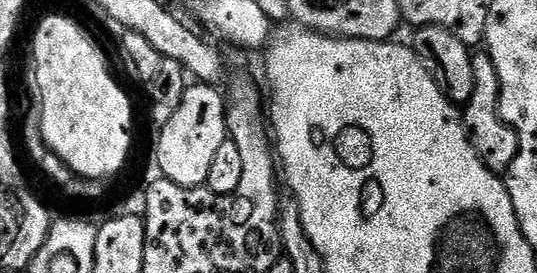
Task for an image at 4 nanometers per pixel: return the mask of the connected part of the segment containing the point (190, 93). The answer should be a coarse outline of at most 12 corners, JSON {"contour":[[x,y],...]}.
{"contour":[[187,86],[156,141],[169,181],[203,186],[229,140],[226,97]]}

